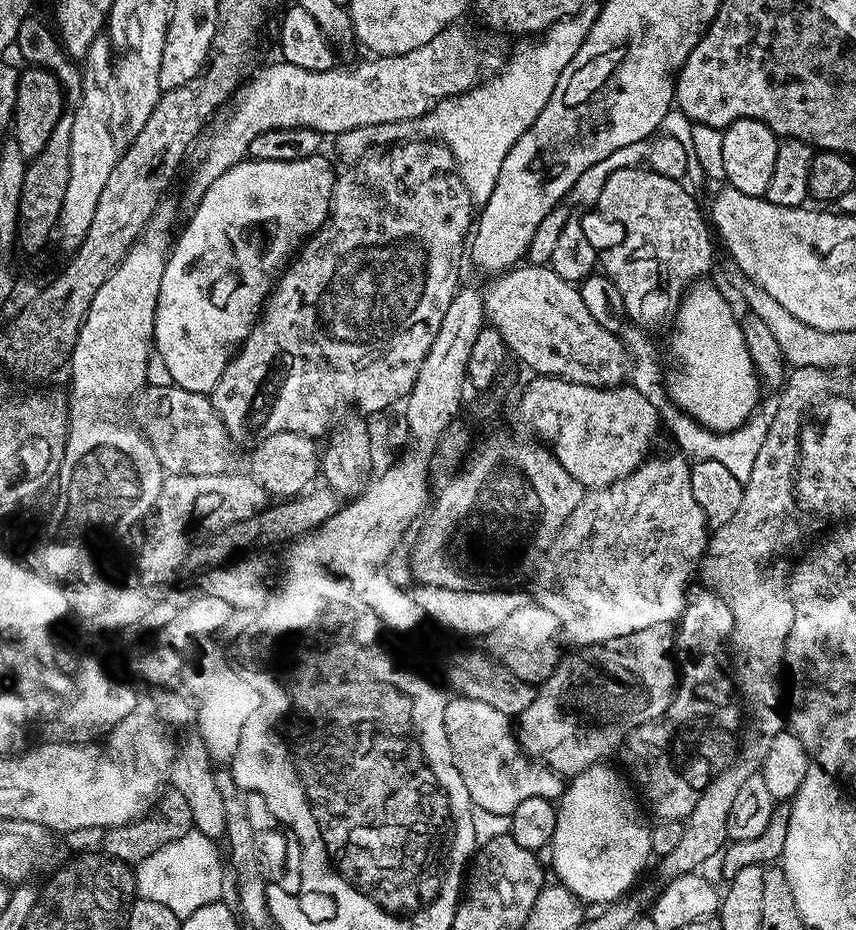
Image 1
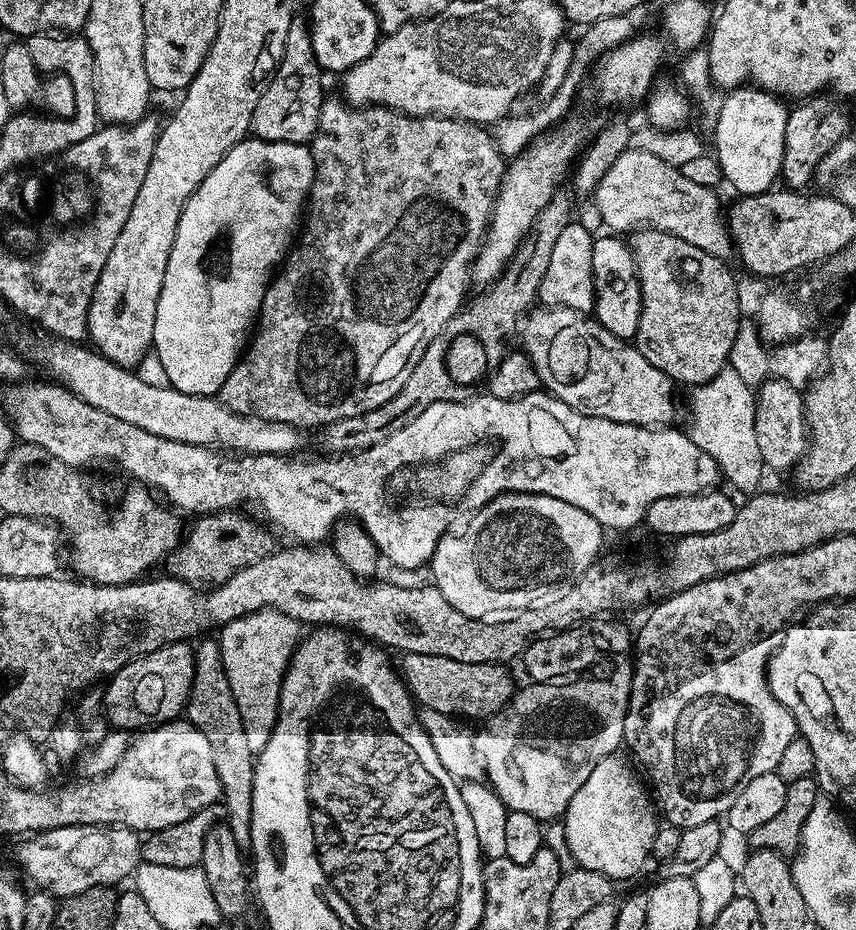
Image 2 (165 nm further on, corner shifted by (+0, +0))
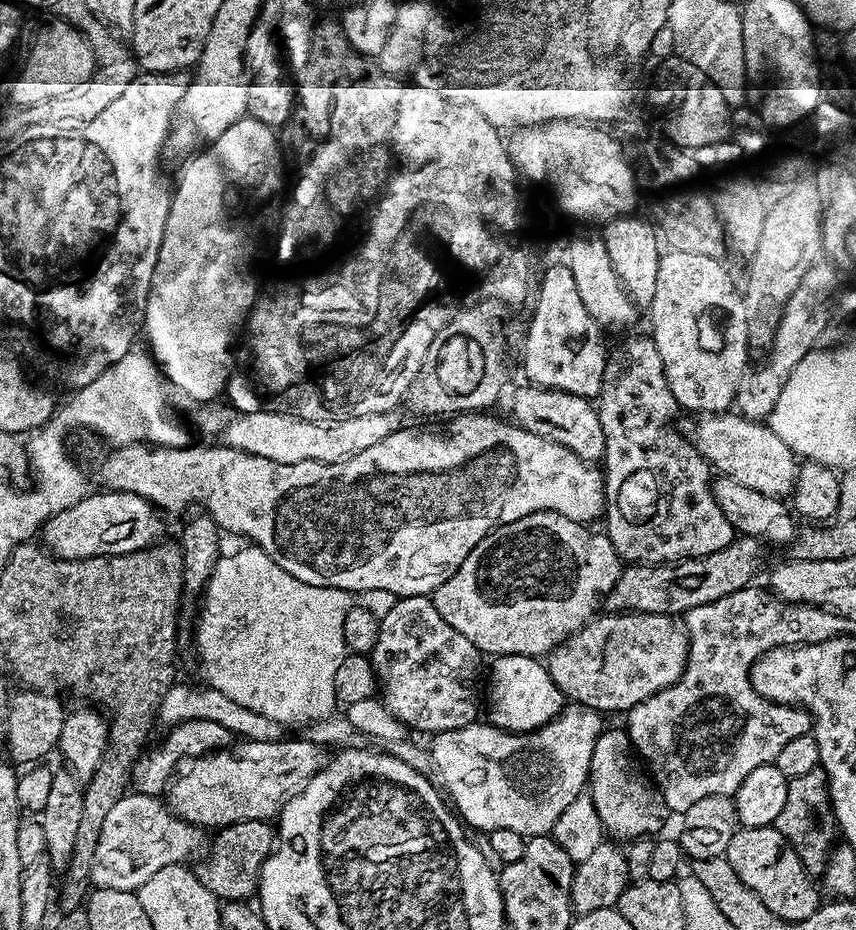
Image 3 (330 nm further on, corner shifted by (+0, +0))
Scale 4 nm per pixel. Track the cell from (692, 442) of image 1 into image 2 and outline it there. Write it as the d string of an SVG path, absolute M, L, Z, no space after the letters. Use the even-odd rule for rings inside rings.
M726 366L710 382L695 385L690 394L690 426L686 431L700 450L710 454L721 475L744 496L755 495L761 487L763 460L754 433L756 395L732 367Z

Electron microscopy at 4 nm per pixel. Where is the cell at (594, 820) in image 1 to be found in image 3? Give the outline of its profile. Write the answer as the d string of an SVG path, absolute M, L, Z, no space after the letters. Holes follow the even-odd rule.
M605 727L598 742L594 742L587 787L603 831L616 842L636 840L640 836L655 837L664 819L670 816L659 788L643 771L640 773L636 769L635 763L632 739L628 737L627 731L623 727Z

